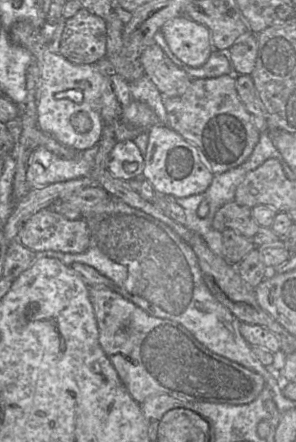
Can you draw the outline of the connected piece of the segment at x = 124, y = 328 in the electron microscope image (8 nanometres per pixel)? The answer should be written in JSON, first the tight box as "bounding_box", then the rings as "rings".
{"bounding_box":[89,287,265,405],"rings":[[[91,287],[89,298],[98,325],[99,344],[128,393],[138,403],[150,396],[169,395],[193,402],[241,405],[255,400],[265,387],[265,379],[259,373],[213,353],[179,323],[147,314],[111,288]]]}

